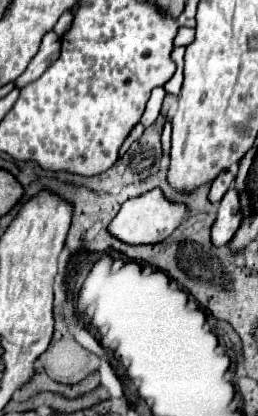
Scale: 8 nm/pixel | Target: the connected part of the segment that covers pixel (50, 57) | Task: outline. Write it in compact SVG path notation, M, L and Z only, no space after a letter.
M50 30L42 38L42 44L40 44L40 50L38 50L36 58L30 60L24 74L16 80L16 88L24 88L26 84L34 82L42 74L42 70L46 70L58 56L60 56L60 36L54 34L54 30Z

